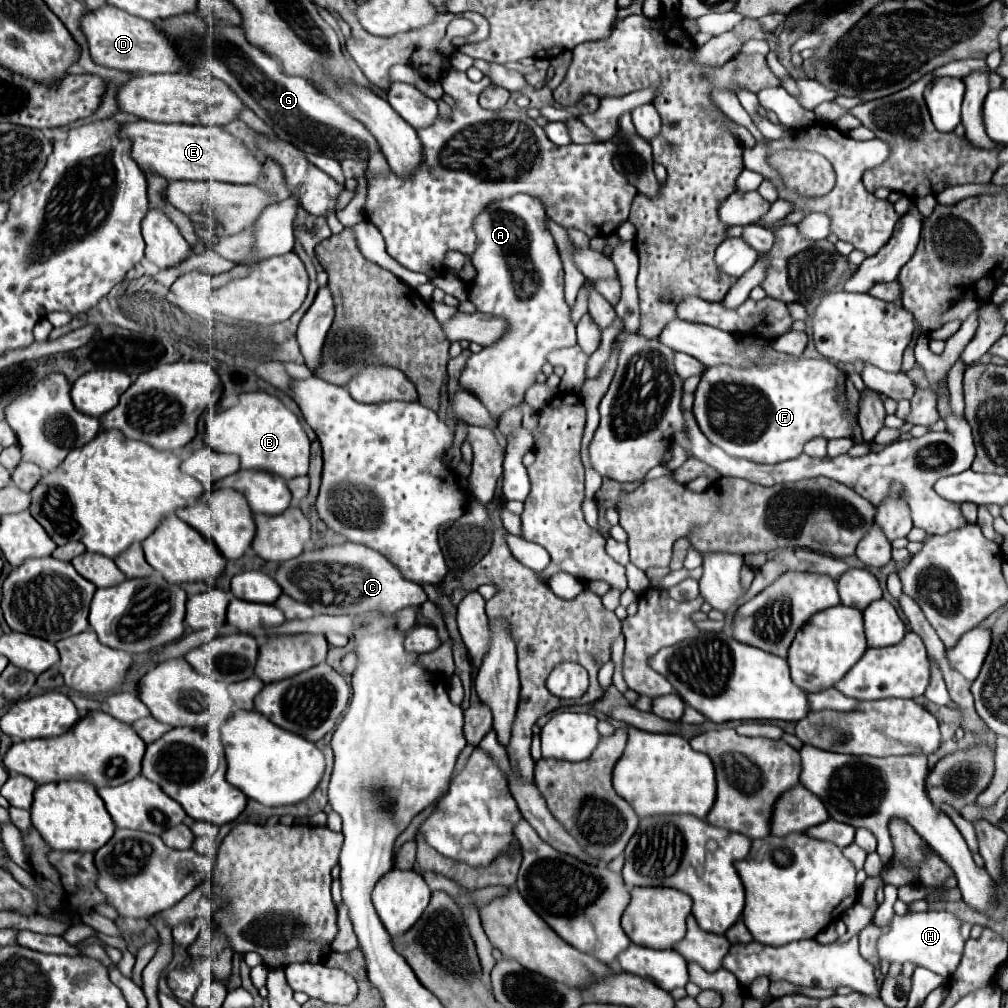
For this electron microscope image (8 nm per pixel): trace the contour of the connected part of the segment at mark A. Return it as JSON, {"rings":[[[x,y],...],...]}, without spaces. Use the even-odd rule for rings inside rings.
{"rings":[[[515,194],[505,200],[495,200],[493,206],[485,206],[473,222],[473,230],[477,234],[477,248],[471,254],[477,276],[473,278],[473,286],[469,286],[469,300],[475,304],[477,312],[499,316],[507,322],[505,334],[501,340],[483,348],[479,354],[471,356],[463,370],[459,372],[459,386],[469,390],[491,414],[495,422],[495,430],[499,430],[501,416],[517,402],[523,400],[525,390],[535,382],[535,374],[541,372],[547,362],[547,354],[555,348],[575,346],[575,326],[569,318],[569,306],[563,298],[563,264],[553,242],[551,232],[545,224],[547,216],[543,204],[529,194]]]}

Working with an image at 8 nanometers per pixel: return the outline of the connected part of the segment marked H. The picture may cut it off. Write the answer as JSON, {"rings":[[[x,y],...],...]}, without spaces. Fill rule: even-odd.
{"rings":[[[921,912],[921,914],[905,914],[893,916],[885,934],[877,940],[877,960],[879,964],[905,964],[911,962],[915,966],[929,968],[937,974],[951,976],[961,960],[963,938],[959,934],[959,918],[949,912]]]}

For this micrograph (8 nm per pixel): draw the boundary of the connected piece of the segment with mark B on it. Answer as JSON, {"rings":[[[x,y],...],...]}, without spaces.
{"rings":[[[267,392],[239,394],[239,402],[207,420],[205,444],[215,452],[237,454],[243,470],[265,470],[285,480],[305,476],[309,470],[309,438],[299,418],[277,398]]]}

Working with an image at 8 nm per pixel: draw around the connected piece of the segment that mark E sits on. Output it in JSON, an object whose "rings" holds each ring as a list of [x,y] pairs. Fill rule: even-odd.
{"rings":[[[137,120],[123,124],[119,138],[127,138],[131,142],[131,158],[143,174],[161,176],[165,180],[219,180],[231,184],[253,184],[261,176],[261,164],[255,156],[243,142],[227,134],[221,126],[159,124]]]}

